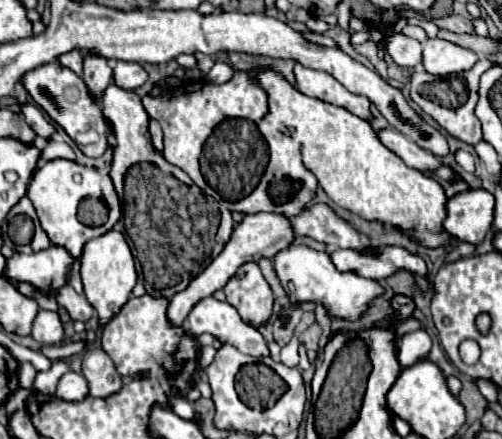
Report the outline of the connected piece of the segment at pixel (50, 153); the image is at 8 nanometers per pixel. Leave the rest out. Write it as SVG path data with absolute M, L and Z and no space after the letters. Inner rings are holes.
M57 134L55 138L51 138L51 142L43 142L41 144L41 162L43 160L53 160L53 158L67 158L67 160L75 160L75 152L73 148Z

